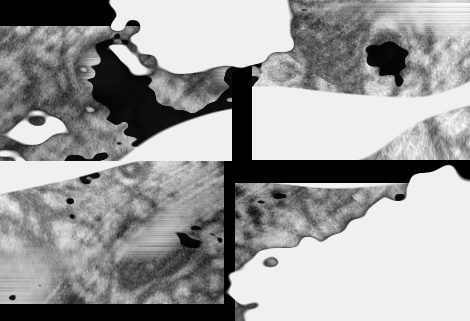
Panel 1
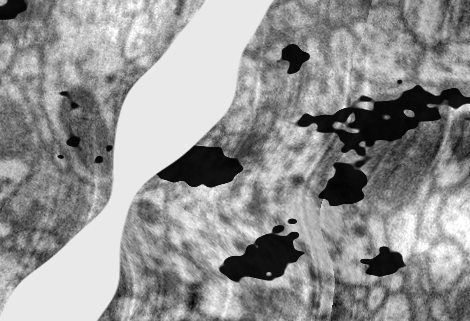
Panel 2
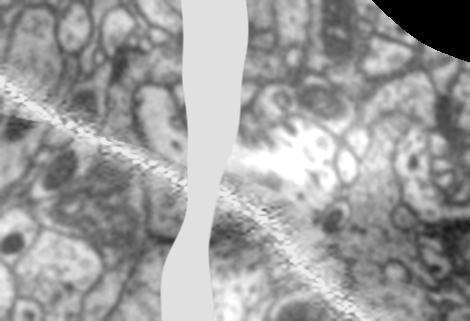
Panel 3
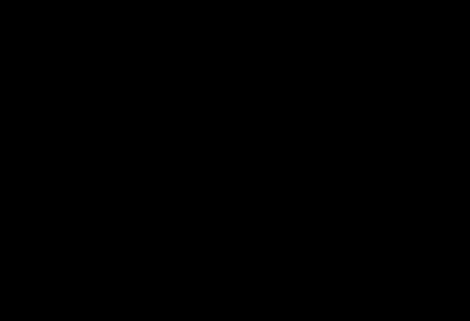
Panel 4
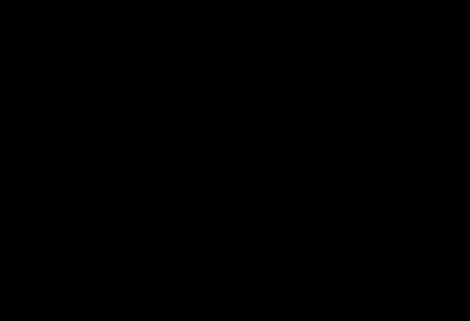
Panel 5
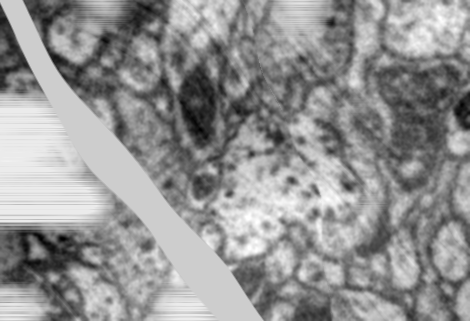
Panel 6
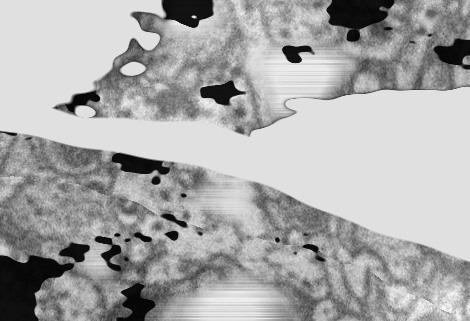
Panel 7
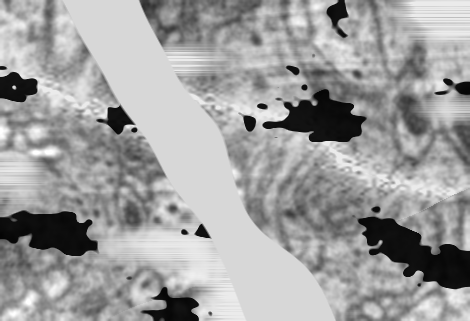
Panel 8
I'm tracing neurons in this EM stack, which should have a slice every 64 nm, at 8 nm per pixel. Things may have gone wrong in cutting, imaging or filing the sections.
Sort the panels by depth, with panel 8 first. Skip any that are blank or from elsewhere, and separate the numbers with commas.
8, 3, 6, 1, 7, 2

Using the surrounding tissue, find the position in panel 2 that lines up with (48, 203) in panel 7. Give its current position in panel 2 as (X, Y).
(45, 201)

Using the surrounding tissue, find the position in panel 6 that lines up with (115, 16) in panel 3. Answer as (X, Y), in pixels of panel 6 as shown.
(409, 285)

